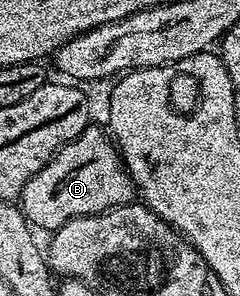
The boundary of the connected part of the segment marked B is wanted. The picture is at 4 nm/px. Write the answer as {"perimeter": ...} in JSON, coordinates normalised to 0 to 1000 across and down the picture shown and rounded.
{"perimeter":[[[375,426],[342,439],[325,466],[271,486],[204,554],[108,615],[75,689],[138,774],[188,770],[188,787],[213,791],[329,730],[388,730],[454,716],[496,689],[554,686],[558,625],[533,598],[533,571],[463,456],[417,432]]]}

